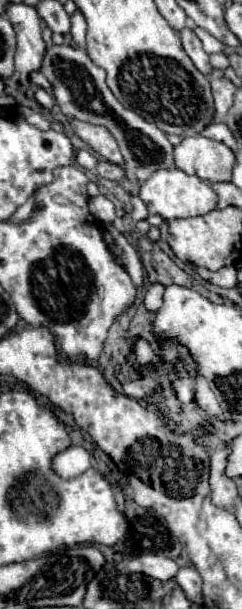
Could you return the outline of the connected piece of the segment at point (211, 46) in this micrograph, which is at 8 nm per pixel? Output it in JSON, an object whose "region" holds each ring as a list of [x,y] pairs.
{"region":[[[193,28],[193,30],[199,36],[199,40],[203,42],[203,50],[207,54],[213,54],[213,52],[221,52],[223,50],[223,44],[217,38],[211,38],[211,34],[207,34],[205,30],[199,30],[199,28]]]}

